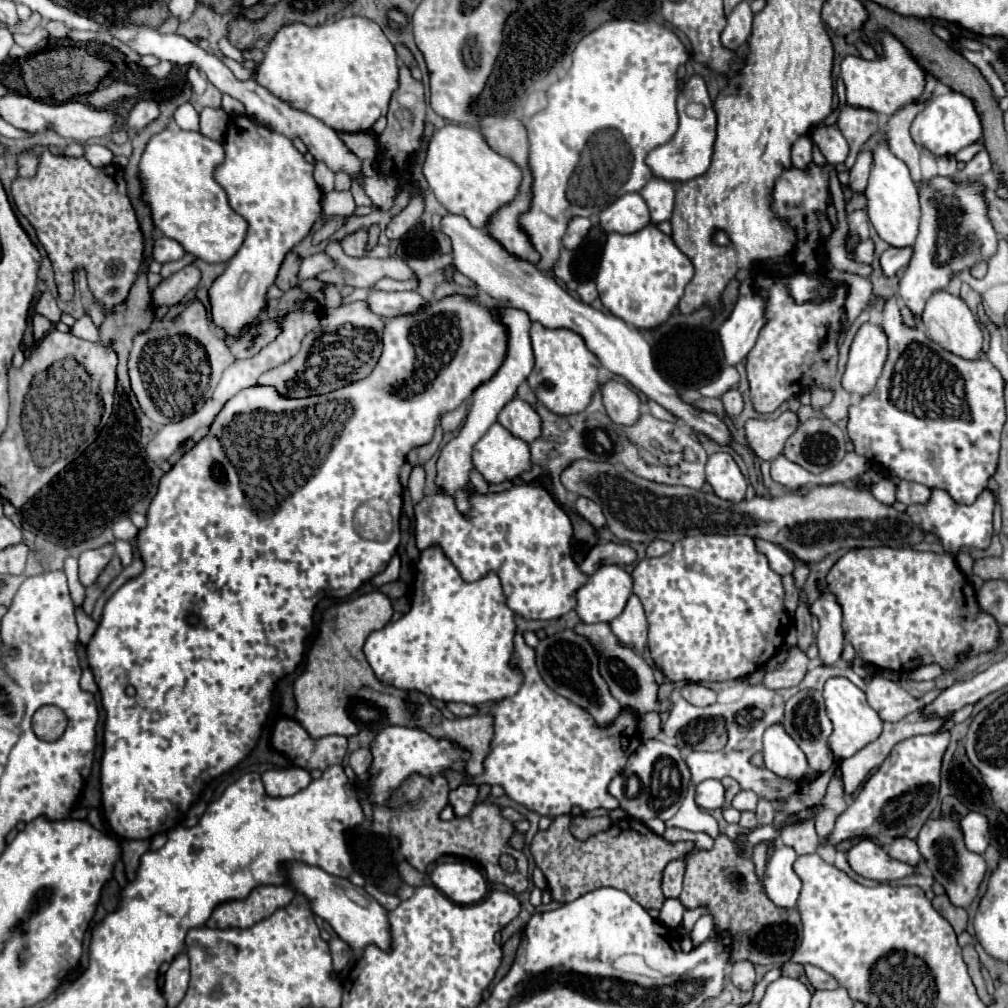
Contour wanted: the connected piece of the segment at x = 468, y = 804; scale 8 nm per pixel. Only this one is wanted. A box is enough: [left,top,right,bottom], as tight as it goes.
[448,781,478,817]

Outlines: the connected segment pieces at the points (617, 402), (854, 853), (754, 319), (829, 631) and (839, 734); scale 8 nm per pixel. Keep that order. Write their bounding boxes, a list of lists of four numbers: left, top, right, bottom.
[[602,381,640,425],[846,839,916,881],[718,295,764,365],[810,593,844,665],[824,677,882,759]]

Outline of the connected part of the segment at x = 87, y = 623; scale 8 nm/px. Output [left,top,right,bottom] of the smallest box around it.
[76,609,96,645]

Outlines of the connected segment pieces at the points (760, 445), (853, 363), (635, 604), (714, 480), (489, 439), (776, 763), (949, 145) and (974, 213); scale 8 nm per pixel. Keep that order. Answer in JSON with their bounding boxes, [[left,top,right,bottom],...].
[[744,411,798,461],[842,323,888,395],[610,595,648,653],[706,453,748,501],[472,423,532,483],[764,725,808,781],[910,93,982,155],[898,177,998,315]]

